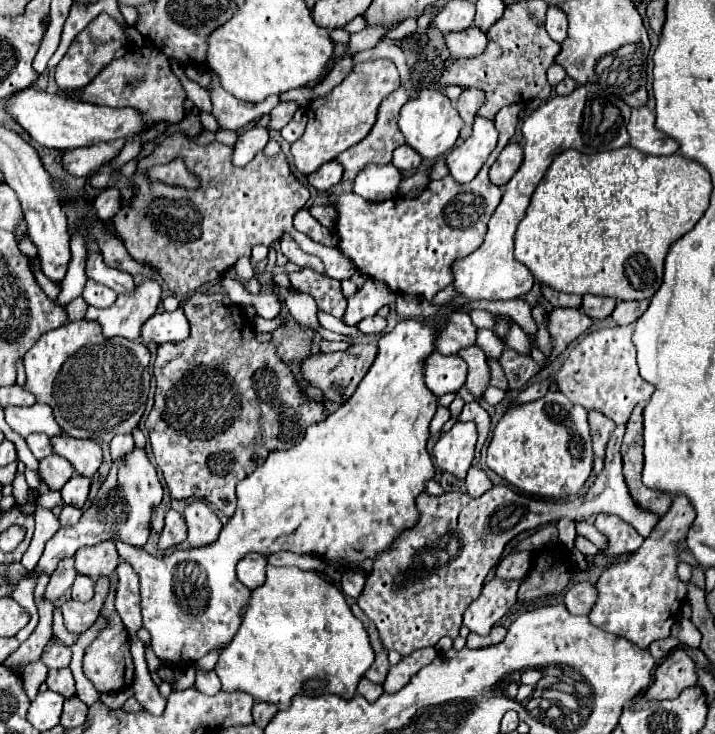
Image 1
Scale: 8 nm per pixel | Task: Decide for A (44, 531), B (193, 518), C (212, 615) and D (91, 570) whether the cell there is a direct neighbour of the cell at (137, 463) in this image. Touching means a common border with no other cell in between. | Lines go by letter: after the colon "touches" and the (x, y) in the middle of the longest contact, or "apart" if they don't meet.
A: touches (43, 549)
B: apart
C: touches (127, 544)
D: touches (93, 545)

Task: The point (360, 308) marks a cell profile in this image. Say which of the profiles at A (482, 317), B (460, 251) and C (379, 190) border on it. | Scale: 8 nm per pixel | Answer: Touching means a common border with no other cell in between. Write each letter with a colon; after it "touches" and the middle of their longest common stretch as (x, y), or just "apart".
A: apart
B: touches (383, 282)
C: apart

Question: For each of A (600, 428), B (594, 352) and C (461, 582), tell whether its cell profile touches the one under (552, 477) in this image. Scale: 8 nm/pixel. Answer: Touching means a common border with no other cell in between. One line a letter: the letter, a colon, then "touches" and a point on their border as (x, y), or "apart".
A: touches (589, 433)
B: touches (554, 389)
C: touches (551, 499)

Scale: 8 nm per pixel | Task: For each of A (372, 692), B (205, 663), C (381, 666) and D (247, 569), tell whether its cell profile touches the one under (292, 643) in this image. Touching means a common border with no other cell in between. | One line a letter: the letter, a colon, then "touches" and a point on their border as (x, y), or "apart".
A: touches (358, 684)
B: touches (217, 659)
C: touches (368, 637)
D: touches (258, 586)

